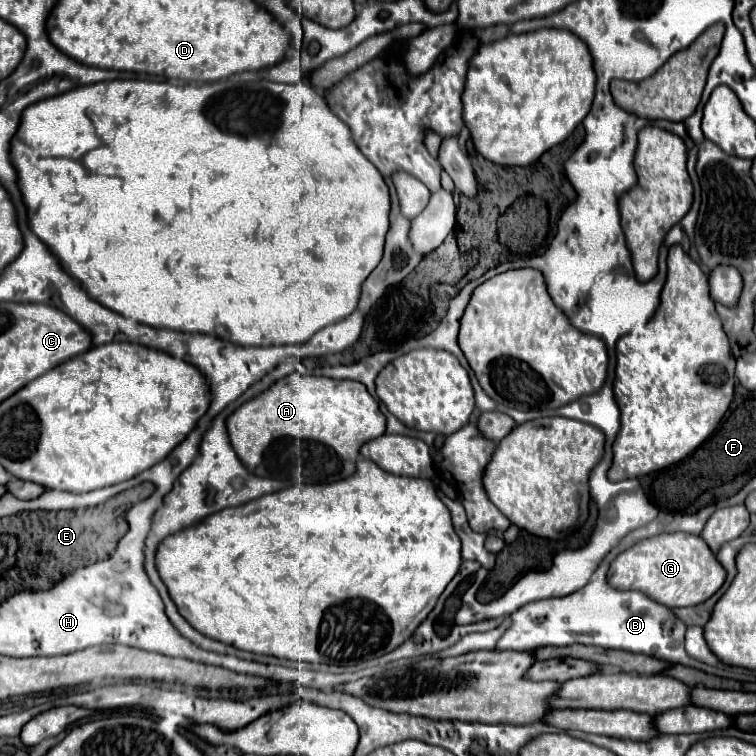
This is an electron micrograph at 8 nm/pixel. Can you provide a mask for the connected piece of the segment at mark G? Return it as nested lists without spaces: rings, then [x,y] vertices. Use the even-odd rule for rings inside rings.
[[[687,532],[659,534],[637,542],[613,560],[607,574],[611,586],[619,590],[645,592],[649,598],[669,608],[695,606],[705,602],[723,586],[725,576],[727,572],[711,548],[703,542],[703,538]]]

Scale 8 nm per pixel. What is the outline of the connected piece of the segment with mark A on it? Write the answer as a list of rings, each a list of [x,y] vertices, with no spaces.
[[[293,372],[281,378],[261,396],[245,402],[227,420],[227,432],[237,456],[255,476],[275,478],[289,484],[329,484],[355,474],[359,450],[371,438],[385,434],[387,418],[367,388],[355,380],[331,380]]]

